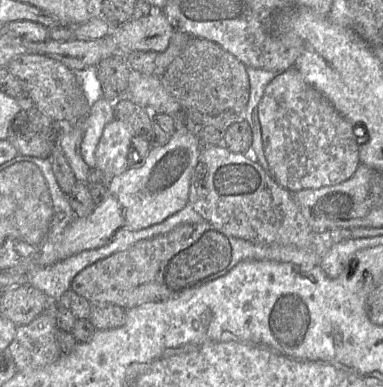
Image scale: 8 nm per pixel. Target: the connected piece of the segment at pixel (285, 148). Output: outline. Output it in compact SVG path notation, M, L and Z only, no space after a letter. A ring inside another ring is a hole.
M294 68L278 73L267 85L258 105L258 117L270 174L278 184L291 193L344 182L353 176L360 164L360 142L364 143L367 138L363 126L359 124L358 127L345 119L325 96L307 83Z

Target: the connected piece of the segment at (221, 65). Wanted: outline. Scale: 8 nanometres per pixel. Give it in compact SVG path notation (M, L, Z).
M192 38L170 63L161 82L182 108L215 116L223 112L243 113L249 100L249 78L246 66L218 44Z

